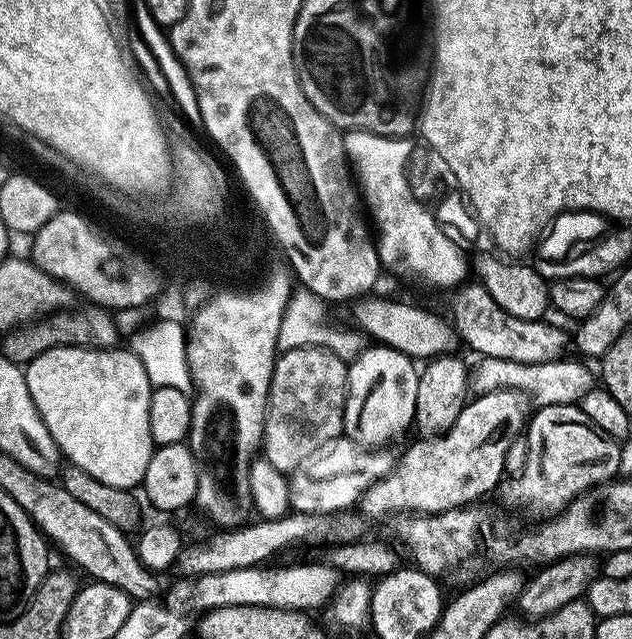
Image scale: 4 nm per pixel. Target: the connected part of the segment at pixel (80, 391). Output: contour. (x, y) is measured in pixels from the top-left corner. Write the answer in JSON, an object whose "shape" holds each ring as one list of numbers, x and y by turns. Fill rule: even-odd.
{"shape":[[53,346,25,363,28,392,48,432,63,455,73,465,84,468,88,476,104,480,121,490,130,490,143,481,155,444,148,428,148,408,152,385,140,358,130,348,125,350,94,350,84,346]]}

